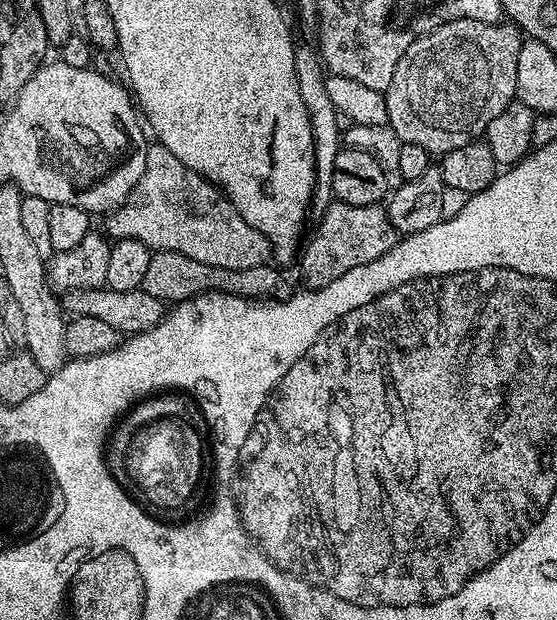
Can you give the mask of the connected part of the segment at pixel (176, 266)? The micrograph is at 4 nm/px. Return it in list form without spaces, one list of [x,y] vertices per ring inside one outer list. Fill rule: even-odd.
[[[154,252],[141,289],[164,303],[183,302],[206,291],[227,292],[243,298],[270,299],[276,302],[287,300],[293,293],[288,279],[278,266],[262,263],[243,270],[221,269],[220,266],[205,265],[191,257],[176,252]]]

